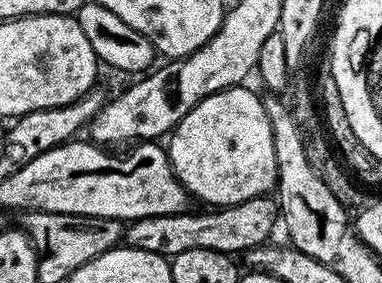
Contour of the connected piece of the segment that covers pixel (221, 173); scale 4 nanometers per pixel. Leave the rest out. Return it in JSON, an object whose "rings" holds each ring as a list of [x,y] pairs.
{"rings":[[[247,85],[230,87],[205,97],[176,125],[165,143],[168,159],[175,175],[183,182],[188,196],[200,199],[200,204],[215,209],[233,207],[258,195],[266,195],[276,186],[275,142],[273,129],[263,107],[263,99],[255,96]]]}

